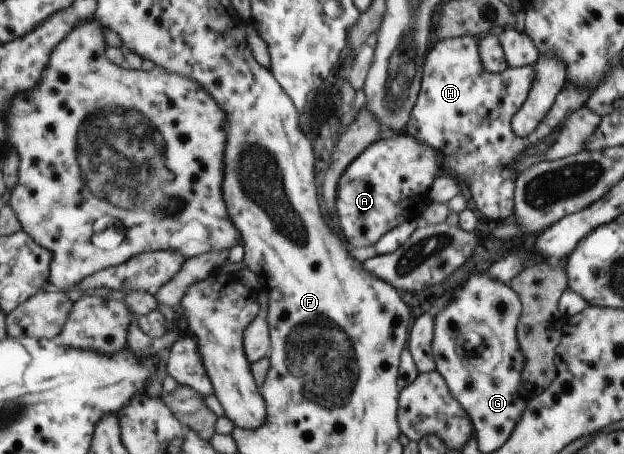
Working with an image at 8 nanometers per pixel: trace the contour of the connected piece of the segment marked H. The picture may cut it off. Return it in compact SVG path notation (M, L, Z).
M465 35L438 40L431 54L428 54L427 63L424 66L423 89L420 90L419 101L412 110L411 120L408 121L405 131L406 134L412 134L412 138L416 138L418 142L434 148L436 152L442 152L444 154L442 156L444 158L443 174L447 173L456 177L463 190L469 191L469 198L474 200L476 210L496 222L502 222L506 218L510 219L515 212L514 182L517 181L512 164L522 158L522 152L528 146L546 138L546 134L550 134L566 116L585 107L591 98L590 89L567 81L558 92L552 112L547 114L532 134L520 138L512 131L511 120L527 100L535 78L534 65L519 68L508 67L504 74L487 72L482 65L478 39L472 36Z

